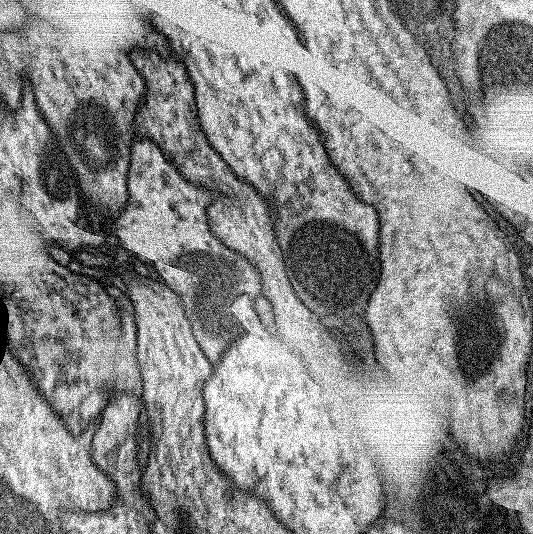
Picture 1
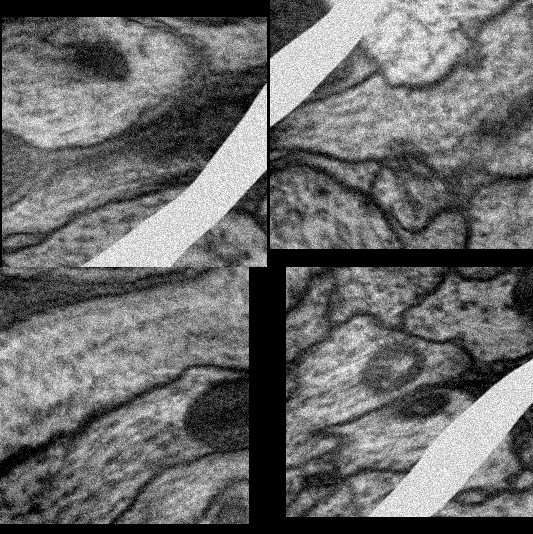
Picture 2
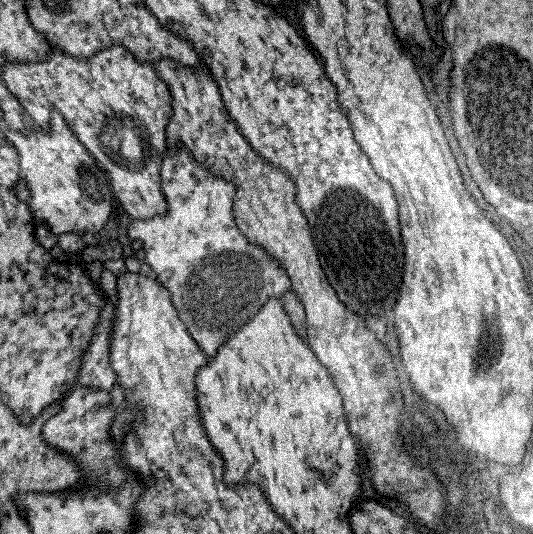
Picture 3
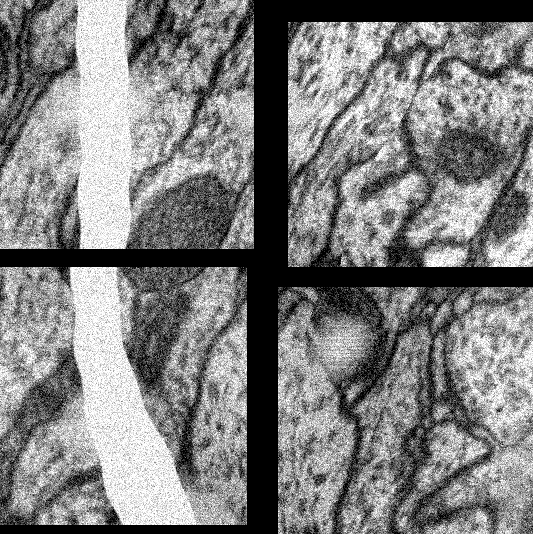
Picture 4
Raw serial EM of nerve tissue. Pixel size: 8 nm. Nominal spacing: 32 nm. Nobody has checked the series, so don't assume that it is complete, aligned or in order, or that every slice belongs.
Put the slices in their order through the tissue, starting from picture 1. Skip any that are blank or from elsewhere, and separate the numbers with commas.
1, 2, 3, 4

